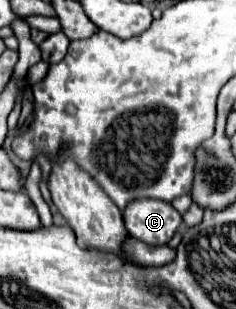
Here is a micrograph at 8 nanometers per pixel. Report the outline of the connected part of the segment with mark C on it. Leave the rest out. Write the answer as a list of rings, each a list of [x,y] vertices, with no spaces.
[[[147,197],[131,201],[123,209],[123,221],[127,233],[147,245],[165,245],[183,223],[171,203]]]

